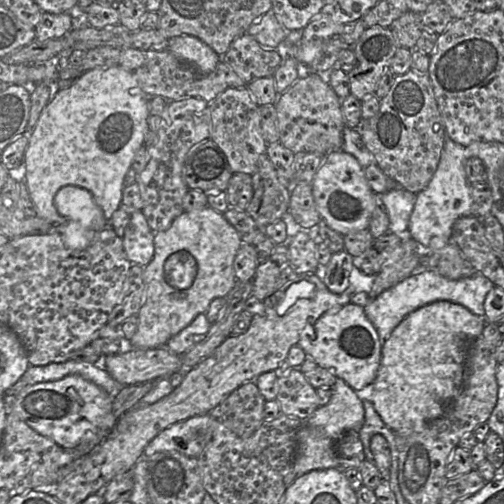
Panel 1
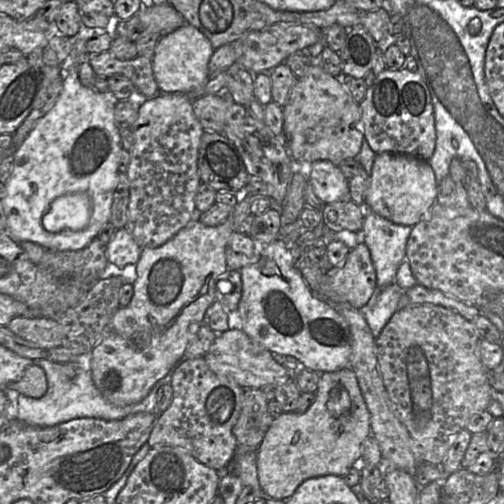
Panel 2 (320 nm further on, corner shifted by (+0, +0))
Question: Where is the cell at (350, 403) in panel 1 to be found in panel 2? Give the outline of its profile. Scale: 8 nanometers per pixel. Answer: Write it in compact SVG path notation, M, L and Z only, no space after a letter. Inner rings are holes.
M350 367L320 373L315 395L315 401L304 413L281 413L273 419L257 449L258 480L266 498L288 500L305 480L326 475L343 477L360 463L362 445L371 434L371 427L356 375Z

